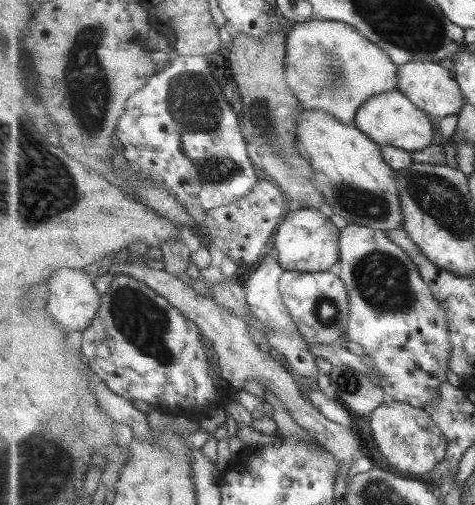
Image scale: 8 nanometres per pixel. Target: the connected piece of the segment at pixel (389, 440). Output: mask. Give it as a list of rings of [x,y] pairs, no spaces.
[[[386,399],[371,413],[370,424],[374,442],[378,444],[376,452],[380,454],[382,462],[392,464],[398,471],[430,475],[436,465],[445,460],[448,440],[432,415],[423,408]]]

